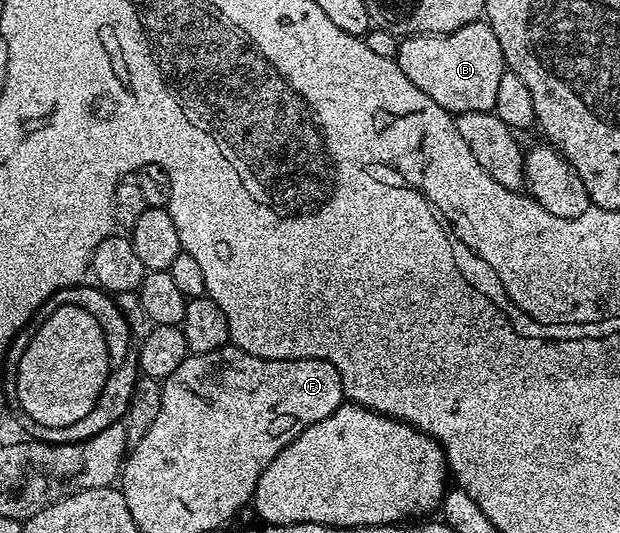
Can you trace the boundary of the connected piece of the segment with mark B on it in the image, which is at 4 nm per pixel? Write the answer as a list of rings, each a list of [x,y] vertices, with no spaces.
[[[477,21],[470,25],[462,25],[462,29],[454,29],[449,35],[409,35],[400,39],[400,48],[395,57],[396,64],[442,109],[451,111],[453,116],[471,111],[490,111],[498,98],[498,84],[502,81],[504,72],[504,58],[502,45],[498,45],[498,37],[494,37],[494,29],[487,21]]]

